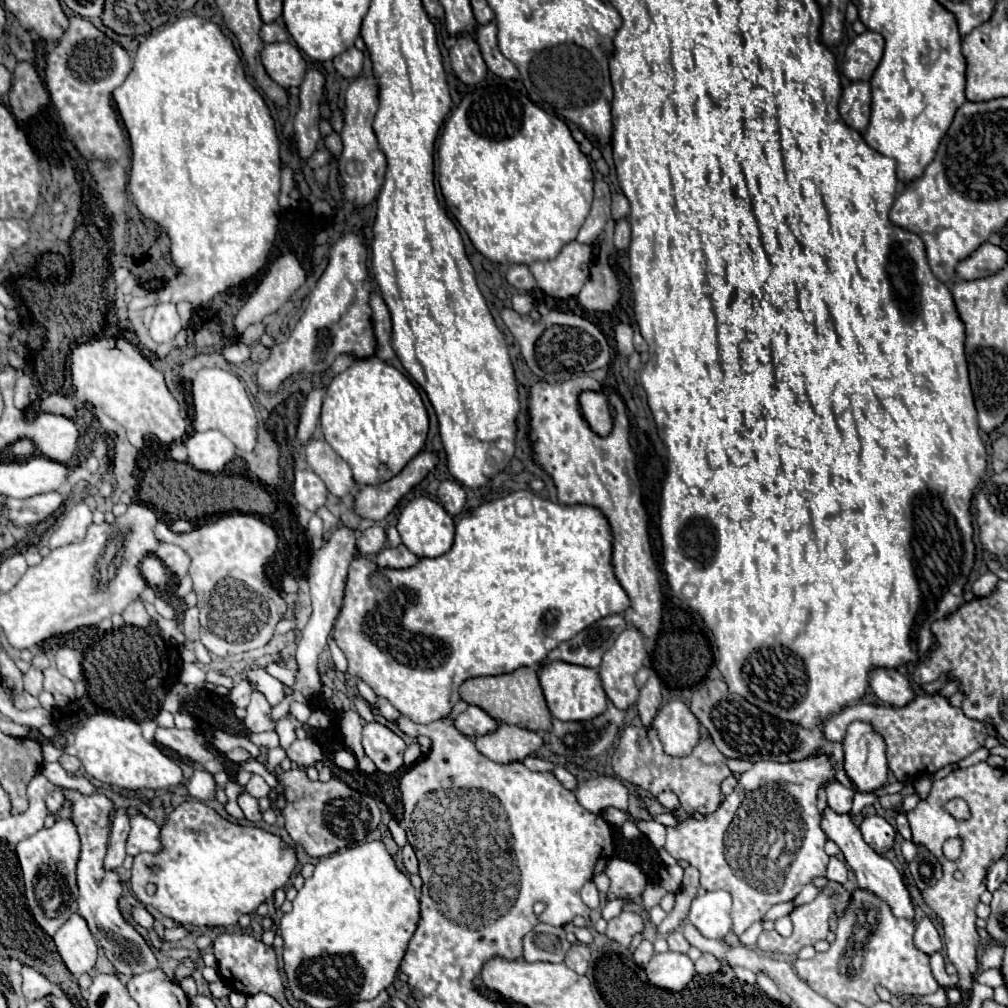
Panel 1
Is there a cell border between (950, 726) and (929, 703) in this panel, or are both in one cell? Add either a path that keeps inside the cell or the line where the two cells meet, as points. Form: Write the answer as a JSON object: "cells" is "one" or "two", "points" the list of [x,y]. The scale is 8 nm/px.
{"cells":"one","points":[[942,711]]}

